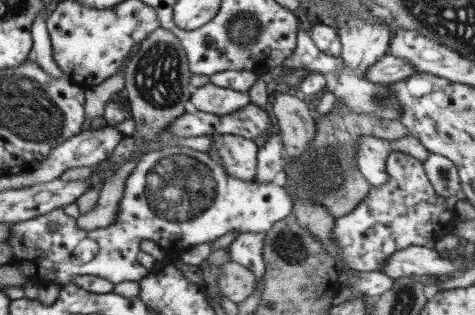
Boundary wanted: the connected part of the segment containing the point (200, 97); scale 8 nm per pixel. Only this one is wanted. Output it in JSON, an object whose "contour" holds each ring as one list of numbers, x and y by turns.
{"contour":[[207,83,203,87,195,87,191,91,189,101,195,105,195,109,205,111,205,113,213,113,213,115,235,113,237,109,249,105,247,93,223,89,223,87,217,87,213,83]]}

